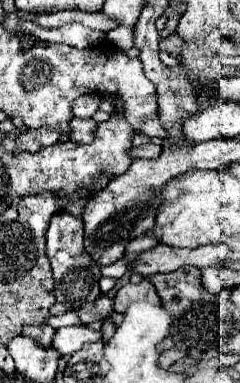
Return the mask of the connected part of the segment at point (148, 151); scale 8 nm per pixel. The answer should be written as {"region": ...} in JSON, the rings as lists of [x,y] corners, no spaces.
{"region":[[[147,143],[147,145],[139,145],[139,147],[133,147],[129,153],[131,153],[131,157],[133,157],[133,159],[137,159],[137,157],[155,159],[155,157],[161,153],[161,147],[159,147],[159,145],[153,145],[153,143]]]}

